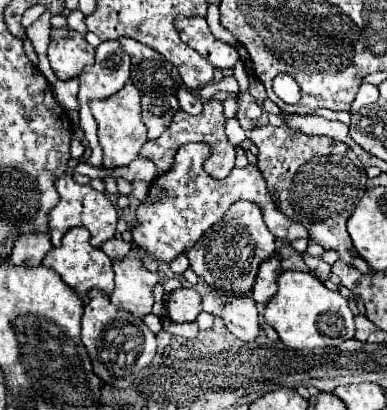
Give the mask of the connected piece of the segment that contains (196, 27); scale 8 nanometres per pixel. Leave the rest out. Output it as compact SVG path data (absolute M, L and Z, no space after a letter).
M178 17L178 21L174 21L174 27L178 27L180 39L186 45L190 45L192 49L196 49L202 57L206 57L214 67L232 69L240 61L236 47L218 41L210 33L204 19L200 19L200 17Z

